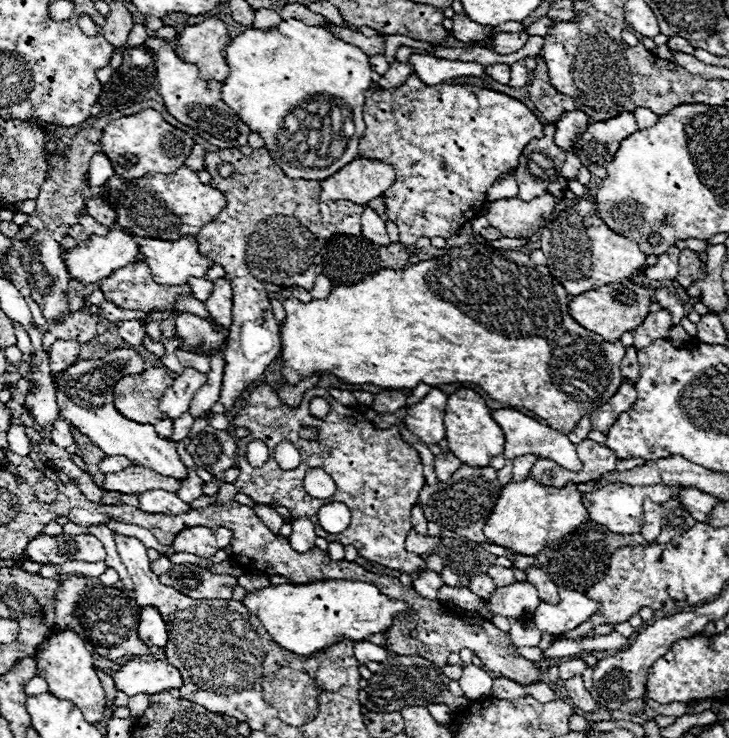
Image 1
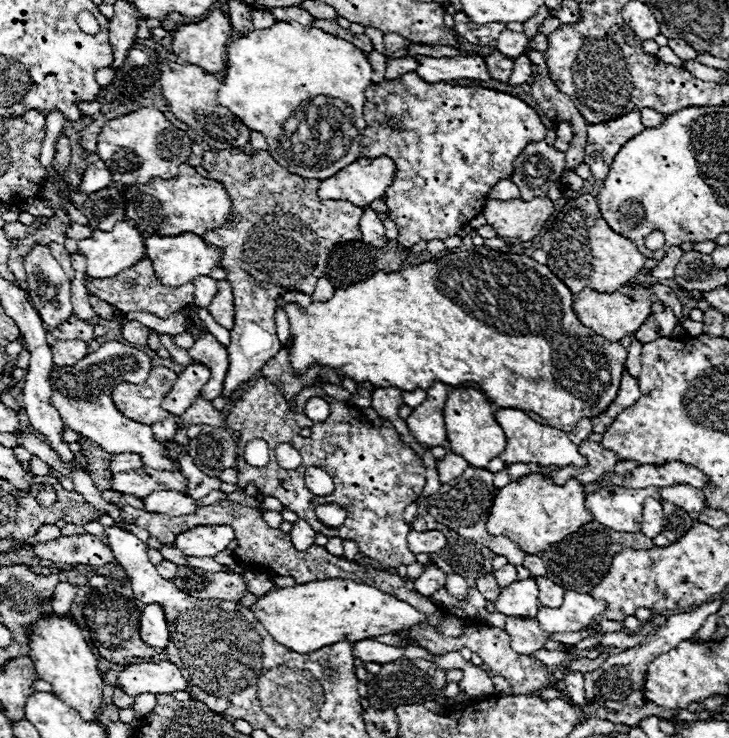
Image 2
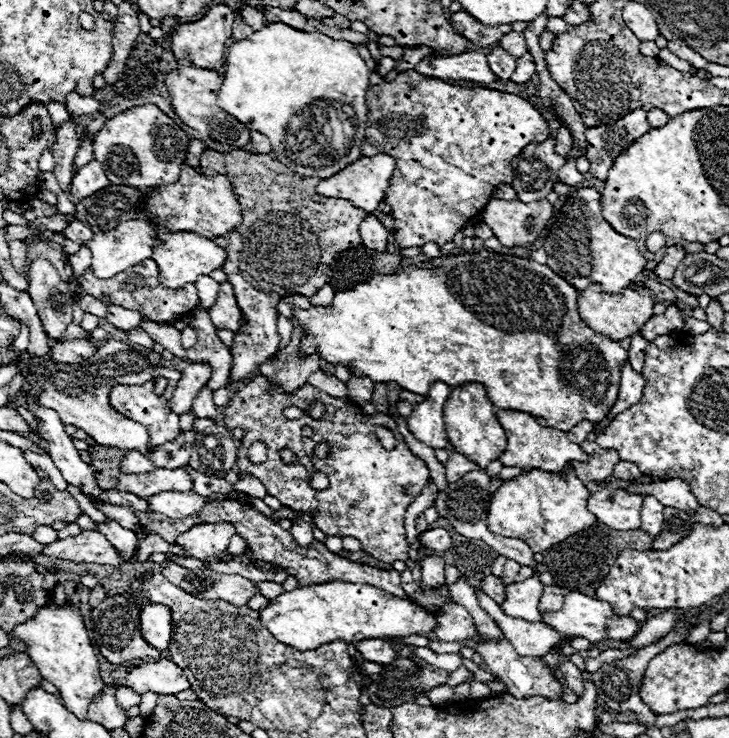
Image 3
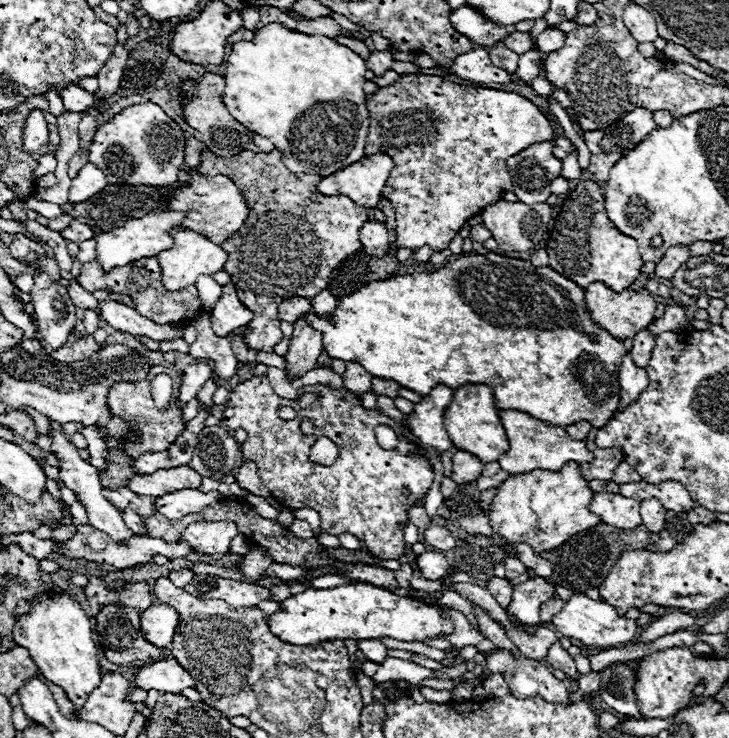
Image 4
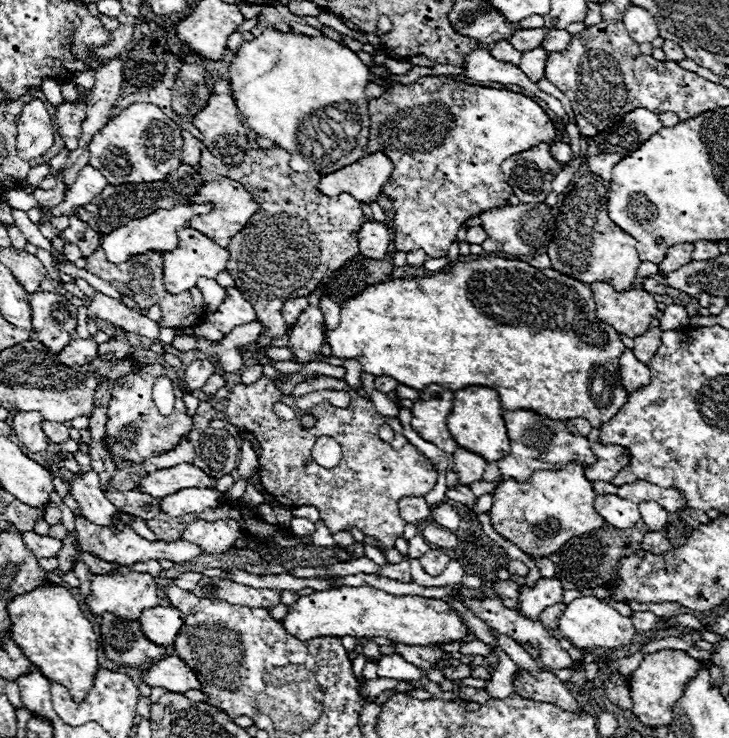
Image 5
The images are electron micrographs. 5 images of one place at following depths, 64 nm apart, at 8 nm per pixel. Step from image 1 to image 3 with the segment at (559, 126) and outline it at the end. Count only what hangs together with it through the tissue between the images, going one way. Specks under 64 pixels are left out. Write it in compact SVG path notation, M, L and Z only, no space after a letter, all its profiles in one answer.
M562 126L560 130L558 130L558 134L556 134L556 154L560 154L560 156L568 156L570 154L570 150L572 150L572 138L570 138L570 132Z

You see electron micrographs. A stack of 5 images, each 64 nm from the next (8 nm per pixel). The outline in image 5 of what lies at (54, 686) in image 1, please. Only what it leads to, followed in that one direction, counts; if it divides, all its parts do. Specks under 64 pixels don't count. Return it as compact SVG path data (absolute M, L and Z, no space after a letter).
M38 586L38 590L20 594L14 602L8 602L8 616L12 620L12 640L20 646L26 658L38 666L48 680L66 686L72 698L82 702L92 688L94 674L98 670L98 642L92 624L80 610L74 596L64 586Z

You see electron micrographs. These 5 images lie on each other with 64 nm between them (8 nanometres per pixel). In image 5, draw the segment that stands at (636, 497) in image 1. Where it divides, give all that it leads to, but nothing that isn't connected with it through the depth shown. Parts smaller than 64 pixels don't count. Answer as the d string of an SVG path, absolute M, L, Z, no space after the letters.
M600 494L594 500L594 508L600 516L604 516L604 520L610 526L616 526L622 530L636 526L636 522L640 520L638 504L624 500L624 498L618 498L614 494Z

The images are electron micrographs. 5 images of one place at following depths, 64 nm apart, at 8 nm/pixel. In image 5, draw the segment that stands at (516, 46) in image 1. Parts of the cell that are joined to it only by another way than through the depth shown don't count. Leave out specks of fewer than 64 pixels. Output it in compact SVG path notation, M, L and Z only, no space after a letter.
M528 28L528 30L518 30L516 34L512 34L510 42L516 50L526 52L526 50L534 50L542 46L542 40L546 38L548 30L544 28Z

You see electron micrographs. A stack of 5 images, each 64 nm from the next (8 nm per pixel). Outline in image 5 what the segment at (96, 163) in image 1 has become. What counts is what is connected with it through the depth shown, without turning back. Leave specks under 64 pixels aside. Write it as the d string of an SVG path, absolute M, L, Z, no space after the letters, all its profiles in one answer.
M84 166L80 170L76 182L68 190L64 202L58 206L60 212L70 214L72 210L76 210L76 206L84 206L84 204L92 202L92 198L96 198L96 194L100 194L100 190L104 190L106 184L108 182L100 174L100 170L96 170L92 166Z

